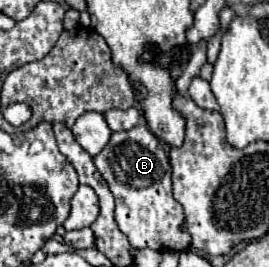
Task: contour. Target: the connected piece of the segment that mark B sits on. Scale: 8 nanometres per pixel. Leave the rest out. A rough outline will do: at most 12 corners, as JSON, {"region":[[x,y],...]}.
{"region":[[144,119],[94,157],[134,249],[190,247]]}

